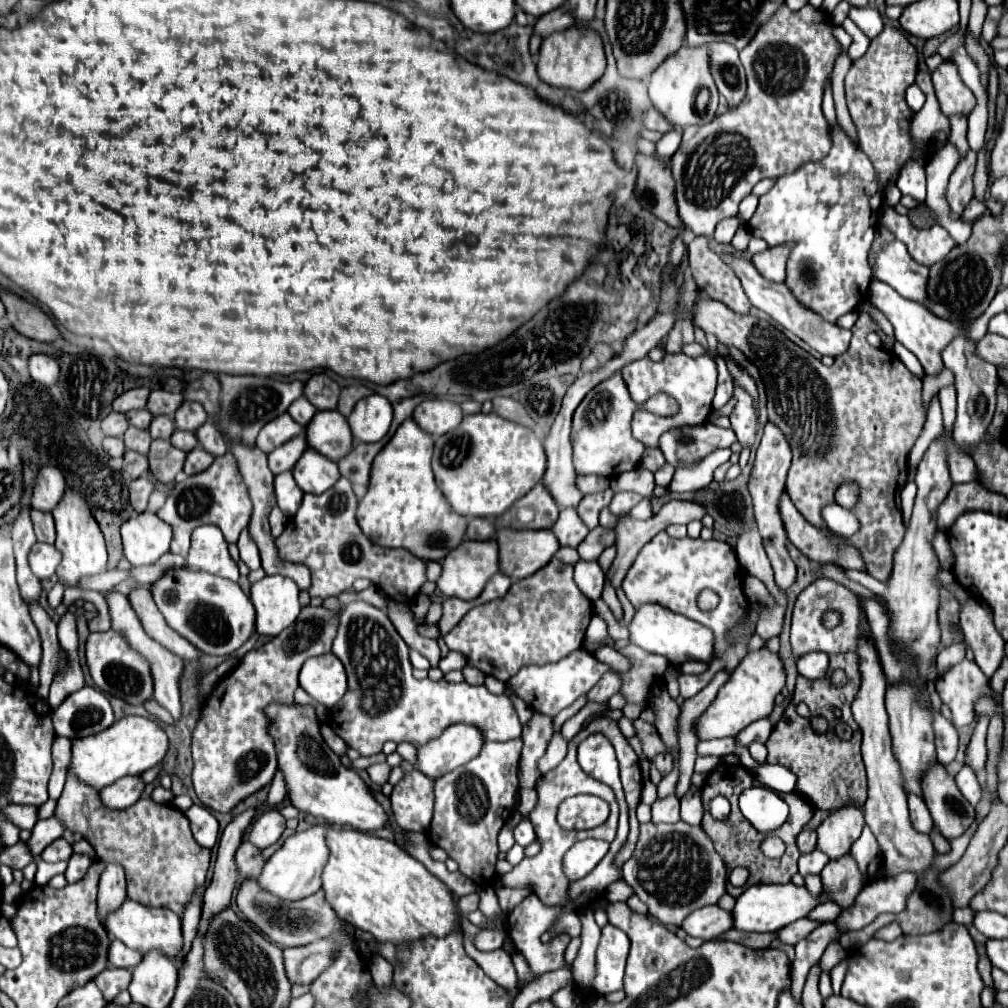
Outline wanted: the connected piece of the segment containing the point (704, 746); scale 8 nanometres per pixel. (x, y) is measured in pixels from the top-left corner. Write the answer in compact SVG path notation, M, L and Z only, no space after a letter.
M719 738L719 740L705 740L699 744L699 754L711 754L723 758L729 752L735 752L735 740L733 738Z

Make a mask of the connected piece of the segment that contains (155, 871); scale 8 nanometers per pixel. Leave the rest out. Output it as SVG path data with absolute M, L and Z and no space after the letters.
M67 772L55 814L61 816L67 830L79 832L95 848L99 860L123 866L127 896L147 908L169 908L181 916L193 900L195 890L205 884L211 850L195 842L187 816L171 804L155 804L151 798L141 798L129 808L113 810L103 806L99 790Z

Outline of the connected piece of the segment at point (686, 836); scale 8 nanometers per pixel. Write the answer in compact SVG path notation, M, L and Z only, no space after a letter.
M683 820L675 824L641 824L639 826L639 840L635 846L633 856L623 864L623 880L635 890L641 902L647 904L649 914L657 918L665 926L681 926L683 920L697 908L703 908L707 904L717 904L719 898L725 894L725 882L727 882L727 868L721 860L721 856L715 852L711 838L705 834L701 826L685 824Z

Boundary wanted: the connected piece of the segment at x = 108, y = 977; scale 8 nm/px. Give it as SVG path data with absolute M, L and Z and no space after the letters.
M109 966L101 974L95 976L95 982L101 988L103 996L111 1002L121 990L125 990L129 986L129 982L131 982L131 970Z

